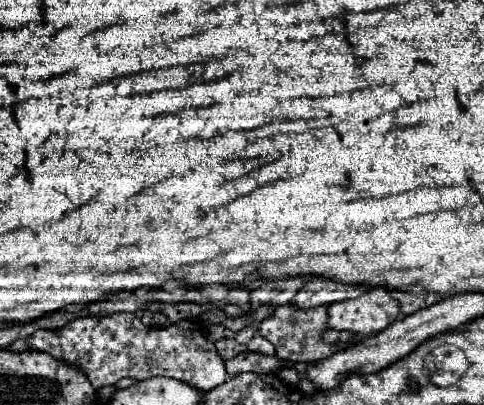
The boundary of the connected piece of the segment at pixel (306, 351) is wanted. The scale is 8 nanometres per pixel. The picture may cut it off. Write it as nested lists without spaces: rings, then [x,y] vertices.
[[[281,305],[275,309],[271,317],[261,321],[259,335],[269,339],[277,351],[277,357],[297,363],[317,363],[319,359],[327,359],[333,353],[339,353],[339,349],[345,349],[349,345],[341,343],[325,343],[323,333],[327,331],[327,309],[329,307],[311,307],[311,311],[299,311],[295,305]]]

